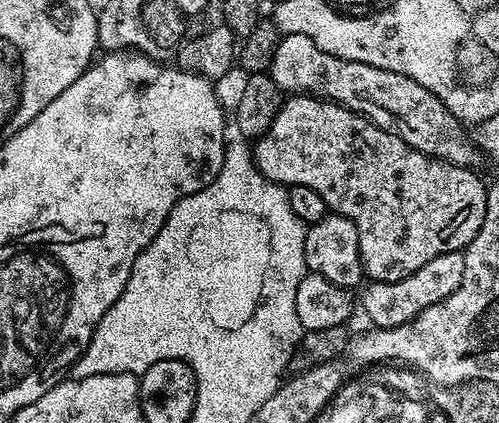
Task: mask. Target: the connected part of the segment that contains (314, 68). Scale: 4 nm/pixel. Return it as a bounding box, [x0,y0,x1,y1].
[268,33,482,168]

